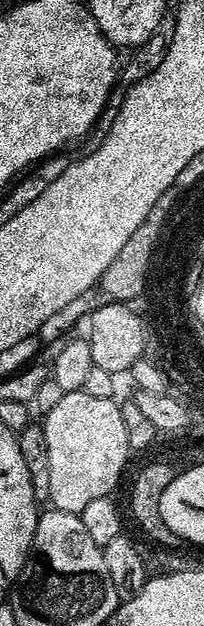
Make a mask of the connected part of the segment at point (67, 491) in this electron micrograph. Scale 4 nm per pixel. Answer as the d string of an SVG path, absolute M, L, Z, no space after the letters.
M69 391L62 401L43 416L42 426L46 437L46 449L50 449L50 493L48 499L57 511L80 512L94 501L94 497L112 495L116 482L128 463L130 448L126 441L126 425L122 425L120 403L115 398L90 397L85 391Z

